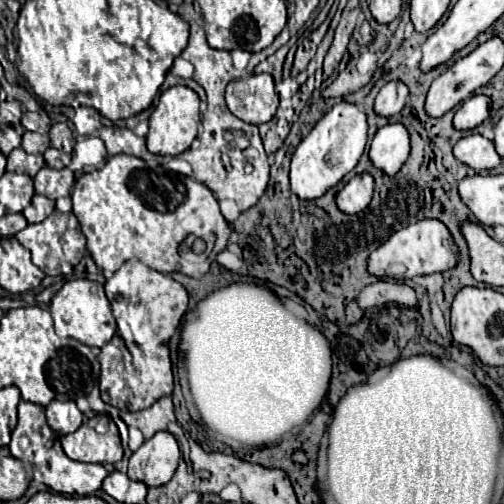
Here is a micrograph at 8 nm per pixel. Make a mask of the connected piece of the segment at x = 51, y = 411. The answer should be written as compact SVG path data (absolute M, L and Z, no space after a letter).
M53 401L47 405L47 423L57 435L63 437L81 427L83 413L77 409L75 401Z

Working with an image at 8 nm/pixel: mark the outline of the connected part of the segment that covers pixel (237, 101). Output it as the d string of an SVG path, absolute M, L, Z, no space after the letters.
M269 73L245 75L227 85L225 91L229 111L245 123L261 125L271 121L279 107L273 77Z

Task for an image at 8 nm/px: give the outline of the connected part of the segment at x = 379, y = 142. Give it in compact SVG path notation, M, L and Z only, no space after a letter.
M401 123L381 127L369 149L371 163L387 175L397 175L409 157L409 133Z

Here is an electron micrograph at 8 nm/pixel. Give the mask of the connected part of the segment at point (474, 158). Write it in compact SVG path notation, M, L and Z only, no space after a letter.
M467 135L457 141L453 147L455 159L469 165L471 169L493 169L501 163L501 157L495 151L495 145L481 135Z

